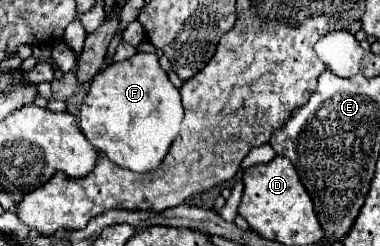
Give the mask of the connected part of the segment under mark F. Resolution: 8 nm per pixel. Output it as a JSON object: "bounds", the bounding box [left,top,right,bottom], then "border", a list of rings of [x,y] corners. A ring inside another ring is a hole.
{"bounds":[80,54,182,174],"border":[[[134,54],[124,62],[110,64],[92,78],[80,106],[80,128],[114,164],[144,174],[156,170],[168,154],[170,144],[178,136],[182,114],[180,92],[160,68],[158,56]]]}

